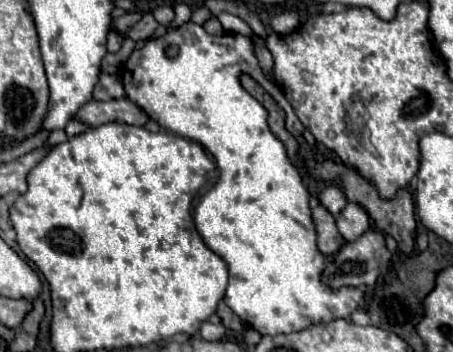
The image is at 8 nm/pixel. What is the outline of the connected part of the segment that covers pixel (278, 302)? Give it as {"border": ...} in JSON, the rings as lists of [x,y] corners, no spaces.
{"border":[[[187,21],[177,31],[173,31],[173,39],[179,45],[179,53],[175,57],[169,57],[167,37],[169,35],[161,35],[145,41],[145,45],[141,47],[141,67],[139,49],[135,49],[125,63],[121,81],[127,97],[133,103],[139,103],[139,107],[143,107],[143,111],[147,111],[147,115],[155,119],[165,131],[197,141],[215,157],[219,165],[217,183],[195,205],[195,225],[205,245],[211,251],[215,251],[229,267],[225,303],[241,321],[245,321],[261,335],[291,333],[305,329],[311,323],[329,321],[335,317],[347,319],[351,311],[363,305],[363,291],[355,287],[343,287],[339,291],[333,291],[321,285],[319,275],[323,271],[325,257],[317,251],[315,245],[309,191],[305,189],[299,171],[287,159],[283,143],[269,131],[267,109],[257,99],[253,99],[239,83],[239,73],[247,71],[263,89],[267,89],[267,93],[277,103],[281,103],[281,109],[285,111],[287,131],[297,131],[297,135],[303,133],[303,125],[293,113],[281,89],[263,77],[253,51],[253,41],[249,41],[249,37],[245,35],[235,33],[209,35],[201,25]]]}

